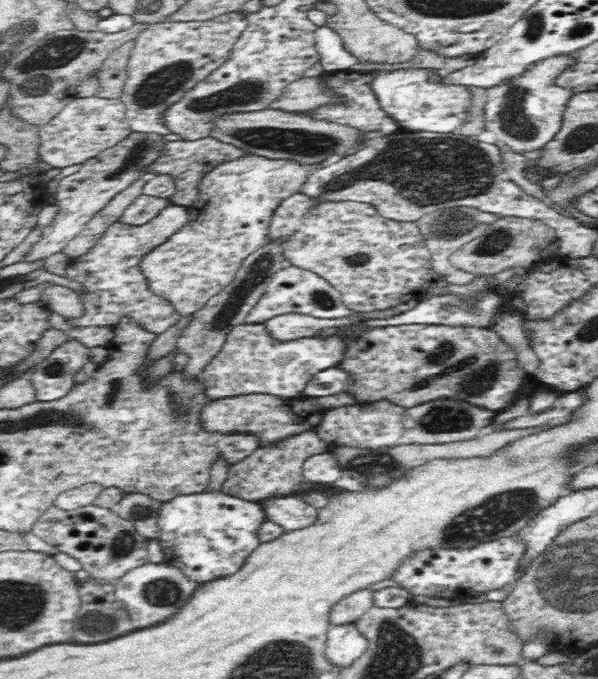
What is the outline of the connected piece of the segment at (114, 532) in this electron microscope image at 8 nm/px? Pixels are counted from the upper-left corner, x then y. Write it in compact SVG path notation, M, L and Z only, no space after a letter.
M54 504L42 514L32 532L38 534L38 538L46 540L50 546L54 546L54 550L66 552L76 558L82 564L82 570L90 574L86 580L96 580L100 584L116 582L126 572L140 568L150 560L146 550L150 540L138 534L134 522L122 520L112 510L94 504L78 506L72 512L66 512Z

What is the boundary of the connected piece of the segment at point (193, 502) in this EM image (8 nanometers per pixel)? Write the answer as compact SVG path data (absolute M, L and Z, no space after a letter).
M198 492L198 494L180 494L170 498L168 502L160 504L158 514L158 528L160 532L160 546L164 552L164 562L168 566L176 566L184 570L184 574L194 582L212 582L218 578L232 576L248 558L248 554L262 542L258 542L256 534L260 532L262 524L266 522L264 510L260 508L260 502L248 502L240 500L236 496L228 496L222 492Z

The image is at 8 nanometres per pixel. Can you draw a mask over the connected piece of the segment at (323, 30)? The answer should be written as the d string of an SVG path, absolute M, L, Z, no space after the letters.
M328 24L316 28L316 42L318 42L318 56L320 64L324 66L324 72L336 74L336 72L350 72L352 66L358 66L360 60L344 50L344 42L340 36L330 30Z

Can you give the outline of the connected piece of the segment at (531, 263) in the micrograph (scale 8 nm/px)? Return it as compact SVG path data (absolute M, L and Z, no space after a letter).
M496 218L490 226L486 224L484 232L478 234L472 242L464 244L450 256L450 266L474 276L492 276L508 268L534 268L540 258L540 250L558 240L558 232L540 220L522 220L522 218Z

